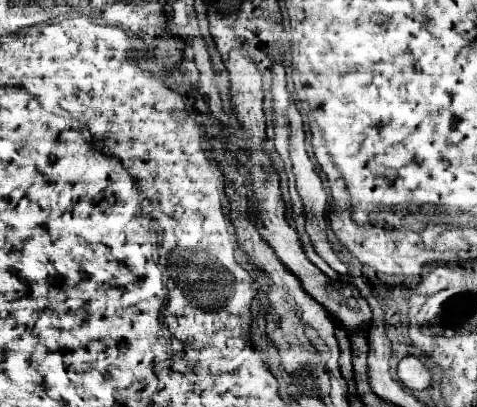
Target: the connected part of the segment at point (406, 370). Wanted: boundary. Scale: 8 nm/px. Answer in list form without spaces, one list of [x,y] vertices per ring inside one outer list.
[[[406,356],[398,364],[398,378],[410,390],[424,390],[430,386],[432,374],[416,356]]]

